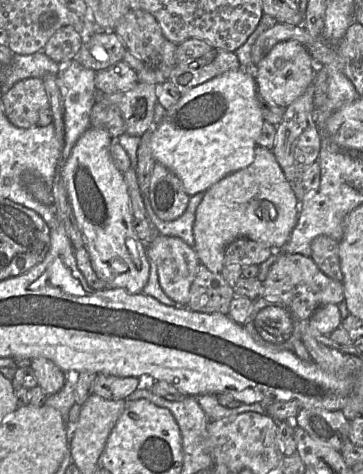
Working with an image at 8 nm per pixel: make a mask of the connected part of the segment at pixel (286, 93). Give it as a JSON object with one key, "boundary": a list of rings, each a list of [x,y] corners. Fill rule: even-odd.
{"boundary":[[[295,41],[277,43],[257,65],[253,66],[253,77],[259,98],[286,110],[312,84],[315,67],[311,54],[300,43]]]}

